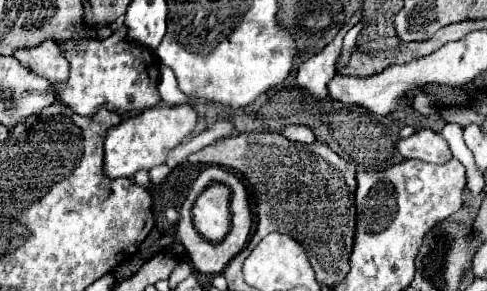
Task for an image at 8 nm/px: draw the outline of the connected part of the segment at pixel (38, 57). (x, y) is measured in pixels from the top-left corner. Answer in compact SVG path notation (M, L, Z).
M44 40L40 46L30 50L18 50L16 58L48 80L56 82L68 78L68 60L64 58L54 40Z

